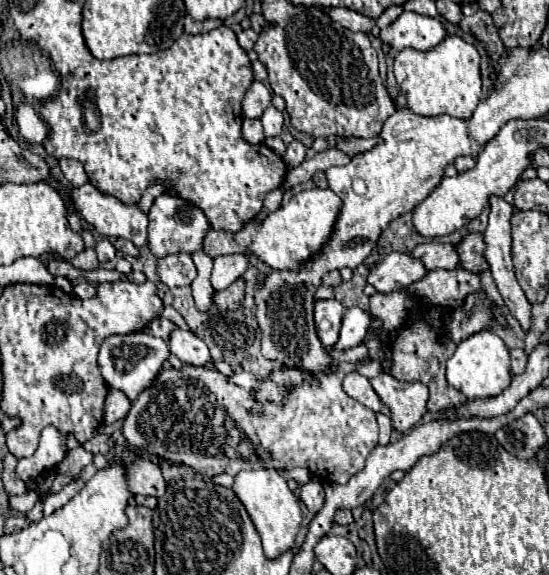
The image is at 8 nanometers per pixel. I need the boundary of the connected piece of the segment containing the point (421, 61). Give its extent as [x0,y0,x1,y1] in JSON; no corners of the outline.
[395,35,481,119]

